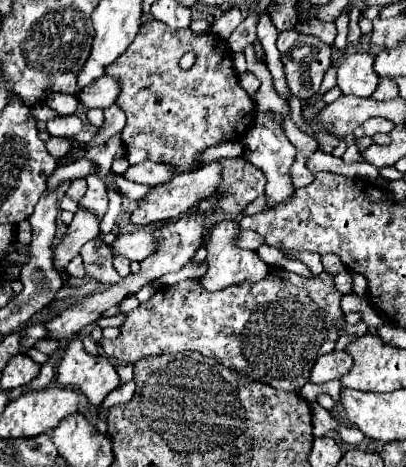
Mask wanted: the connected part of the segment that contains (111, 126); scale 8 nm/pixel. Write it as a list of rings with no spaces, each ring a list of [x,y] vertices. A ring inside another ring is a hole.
[[[111,105],[109,109],[105,109],[105,123],[99,127],[97,135],[89,141],[89,143],[81,143],[81,145],[75,145],[73,151],[69,153],[69,157],[75,161],[75,159],[81,159],[85,157],[85,153],[91,149],[91,147],[97,147],[97,145],[103,145],[107,143],[113,135],[121,133],[121,129],[125,127],[125,115],[123,111],[119,111],[117,105]],[[77,149],[81,149],[81,153],[77,153]]]

